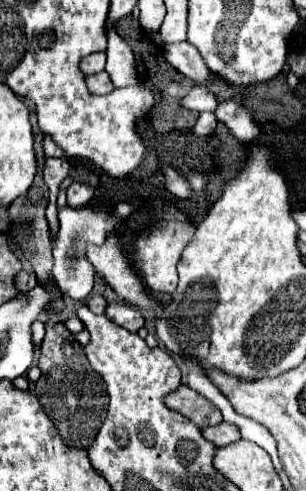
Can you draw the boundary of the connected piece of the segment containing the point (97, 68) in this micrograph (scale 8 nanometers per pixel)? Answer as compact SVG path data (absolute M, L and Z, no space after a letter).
M98 51L98 53L90 53L88 57L84 57L80 63L80 69L84 75L92 75L92 73L100 73L104 65L106 65L106 53Z

